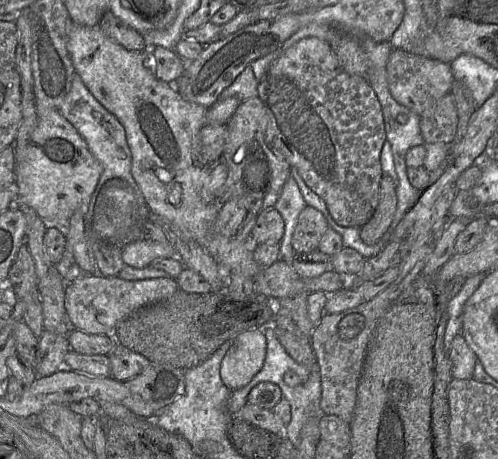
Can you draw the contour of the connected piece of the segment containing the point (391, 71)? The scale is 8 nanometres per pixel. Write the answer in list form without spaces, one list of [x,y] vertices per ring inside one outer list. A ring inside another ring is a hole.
[[[392,49],[387,63],[388,87],[393,98],[421,116],[443,96],[450,94],[455,77],[449,64],[428,56],[414,55],[401,49]]]

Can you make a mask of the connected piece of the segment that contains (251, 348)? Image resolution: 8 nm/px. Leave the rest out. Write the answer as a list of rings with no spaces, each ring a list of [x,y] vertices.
[[[255,328],[240,333],[222,360],[220,375],[232,391],[248,385],[263,367],[267,340],[262,329]]]

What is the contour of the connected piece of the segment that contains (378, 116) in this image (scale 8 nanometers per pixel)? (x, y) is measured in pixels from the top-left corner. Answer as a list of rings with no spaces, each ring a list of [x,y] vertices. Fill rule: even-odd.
[[[307,37],[285,49],[271,63],[264,76],[258,81],[258,98],[262,101],[268,116],[268,125],[265,133],[267,145],[276,154],[282,155],[291,167],[297,169],[309,188],[324,200],[329,213],[338,225],[355,228],[365,225],[372,218],[379,203],[380,181],[384,175],[380,154],[386,141],[382,107],[371,84],[359,76],[351,76],[346,73],[326,41],[317,37]]]

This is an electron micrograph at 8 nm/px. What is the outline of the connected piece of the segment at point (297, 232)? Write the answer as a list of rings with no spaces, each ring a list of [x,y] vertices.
[[[306,206],[299,214],[292,236],[292,246],[296,253],[318,250],[320,241],[330,227],[325,216],[317,209]]]

